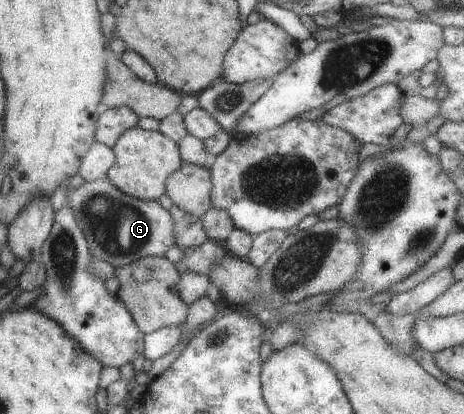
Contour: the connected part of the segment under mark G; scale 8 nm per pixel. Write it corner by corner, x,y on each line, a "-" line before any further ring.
104,176
92,181
74,181
67,192
67,207
74,214
76,225
80,228
92,258
106,261
114,268
135,262
144,256
162,256
173,244
173,223
169,211
164,210
156,200
144,201
123,194

